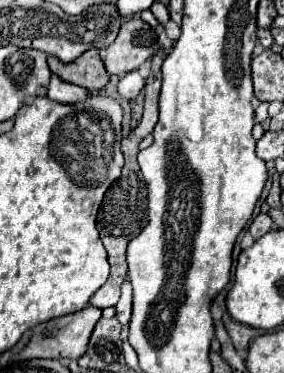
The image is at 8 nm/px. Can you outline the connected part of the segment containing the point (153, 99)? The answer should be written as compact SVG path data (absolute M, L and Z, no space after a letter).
M159 49L153 59L151 59L151 75L147 77L147 85L145 85L145 111L143 111L143 119L139 123L137 129L133 129L121 143L121 151L125 155L125 167L123 167L123 173L121 177L109 187L109 191L105 193L103 197L103 203L101 203L101 209L99 209L99 217L97 217L97 229L101 233L101 239L103 239L103 245L107 249L107 255L109 255L109 265L111 265L111 275L107 279L107 283L91 297L91 305L97 307L97 309L105 309L105 307L113 307L121 295L121 283L125 281L127 277L127 265L125 265L125 249L127 249L127 243L141 231L141 223L139 221L139 213L147 209L147 189L145 189L145 181L143 181L143 175L139 171L139 165L137 165L137 153L139 153L139 143L143 141L143 137L147 137L155 123L157 123L157 117L159 117L159 91L161 91L161 63L165 59L165 53Z

